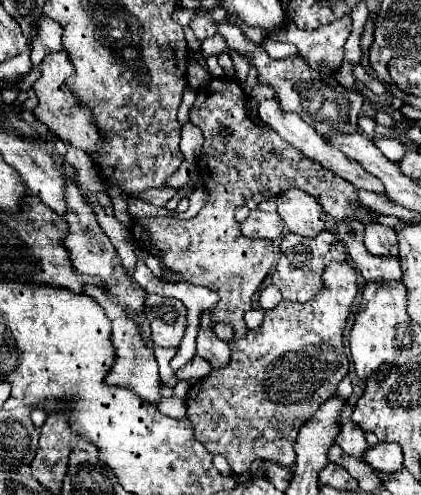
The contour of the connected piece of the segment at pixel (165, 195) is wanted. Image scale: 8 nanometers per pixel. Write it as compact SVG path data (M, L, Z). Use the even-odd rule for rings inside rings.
M159 187L159 189L149 189L149 191L143 191L141 195L137 195L139 199L155 205L155 207L163 207L171 197L175 195L173 189L167 189L167 187Z

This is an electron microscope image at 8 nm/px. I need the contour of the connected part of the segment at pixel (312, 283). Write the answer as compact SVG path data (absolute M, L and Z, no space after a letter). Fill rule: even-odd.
M329 235L329 247L321 247L321 249L309 249L307 251L301 247L291 247L287 249L287 253L283 253L279 257L279 263L273 271L273 285L279 287L283 299L287 301L299 301L299 303L305 303L309 299L313 299L313 295L321 289L321 275L325 271L325 265L331 263L331 261L345 261L347 259L347 253L345 253L345 247L341 245L339 239L335 239L335 235Z

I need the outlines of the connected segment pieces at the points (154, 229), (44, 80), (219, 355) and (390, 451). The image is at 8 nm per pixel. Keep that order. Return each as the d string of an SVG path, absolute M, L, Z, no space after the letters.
M225 77L223 79L211 79L207 85L203 85L197 91L197 99L195 99L189 115L191 115L191 121L195 125L199 125L203 131L207 131L207 139L205 139L205 145L203 145L203 155L199 159L199 169L201 169L205 189L209 193L209 201L189 221L179 221L179 219L171 219L171 217L151 217L151 219L137 219L131 225L131 233L135 237L137 247L145 249L153 257L157 257L159 263L163 265L163 269L171 271L171 275L163 275L165 281L173 281L173 283L187 281L187 283L193 283L193 285L205 285L205 287L209 287L211 291L215 291L219 295L217 305L213 305L213 309L211 309L213 325L217 321L227 321L229 317L235 317L235 321L243 321L243 313L251 309L253 293L261 287L263 279L267 277L267 273L273 267L273 245L271 245L271 241L243 237L241 231L239 231L239 223L235 221L235 207L243 205L243 201L247 197L255 199L255 203L261 203L261 201L273 199L277 193L283 193L285 189L297 187L301 191L307 191L315 199L319 199L321 207L337 221L357 219L363 225L373 221L373 215L365 207L353 209L353 207L361 205L361 201L357 197L357 187L353 187L349 181L341 179L339 175L333 175L333 171L321 167L321 163L311 161L309 157L305 157L301 151L297 151L297 147L285 143L267 125L253 123L245 115L245 103L247 103L247 95L243 93L241 85L235 79L225 79Z
M57 51L51 53L43 59L41 63L41 77L33 83L33 91L39 99L39 105L33 109L35 117L47 125L47 129L61 139L67 145L73 145L85 153L95 153L101 149L103 143L103 135L99 133L99 127L95 127L93 123L93 115L85 109L85 105L69 91L65 79L73 75L73 67L69 63L69 57L65 55L65 51Z
M205 311L201 315L201 327L199 327L199 335L197 335L197 355L203 357L205 361L211 363L213 369L217 367L225 367L225 363L229 363L231 359L231 349L227 343L223 343L219 337L215 337L213 331L209 331L209 311Z
M377 443L365 451L365 463L375 471L397 471L403 465L403 453L397 443Z

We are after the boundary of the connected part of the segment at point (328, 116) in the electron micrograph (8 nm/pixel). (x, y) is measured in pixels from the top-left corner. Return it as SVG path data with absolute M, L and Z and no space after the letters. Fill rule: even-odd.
M227 21L219 23L219 33L227 39L229 47L237 49L241 55L247 55L251 65L257 67L259 83L271 85L277 91L277 101L283 111L299 113L309 125L315 127L315 131L319 135L329 135L331 131L333 133L355 133L357 131L359 111L365 101L365 97L361 93L347 91L345 87L341 87L337 83L337 79L333 75L323 75L319 71L313 71L301 55L289 55L287 59L269 57L261 45L251 43L239 27L233 27Z

